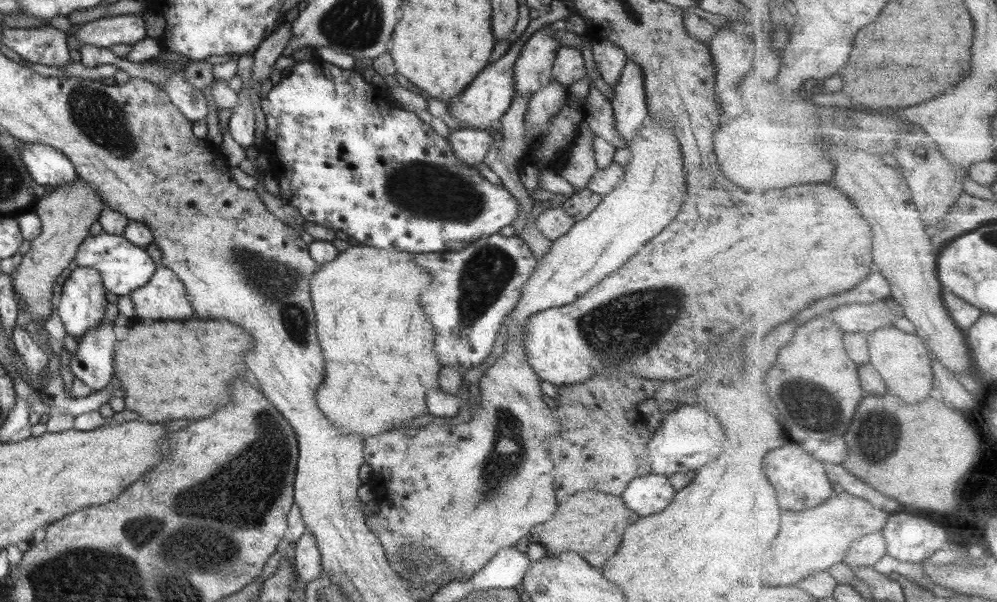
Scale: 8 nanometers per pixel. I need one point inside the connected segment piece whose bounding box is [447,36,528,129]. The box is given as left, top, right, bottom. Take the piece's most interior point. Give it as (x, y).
(488, 97)

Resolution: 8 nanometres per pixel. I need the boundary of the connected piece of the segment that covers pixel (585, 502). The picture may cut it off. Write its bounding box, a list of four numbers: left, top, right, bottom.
[528,490,640,568]

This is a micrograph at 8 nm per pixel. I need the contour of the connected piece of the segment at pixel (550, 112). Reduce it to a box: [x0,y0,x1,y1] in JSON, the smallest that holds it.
[525,78,568,128]

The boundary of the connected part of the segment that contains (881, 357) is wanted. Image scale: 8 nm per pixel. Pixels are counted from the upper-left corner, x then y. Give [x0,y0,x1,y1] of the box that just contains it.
[869,327,937,402]

